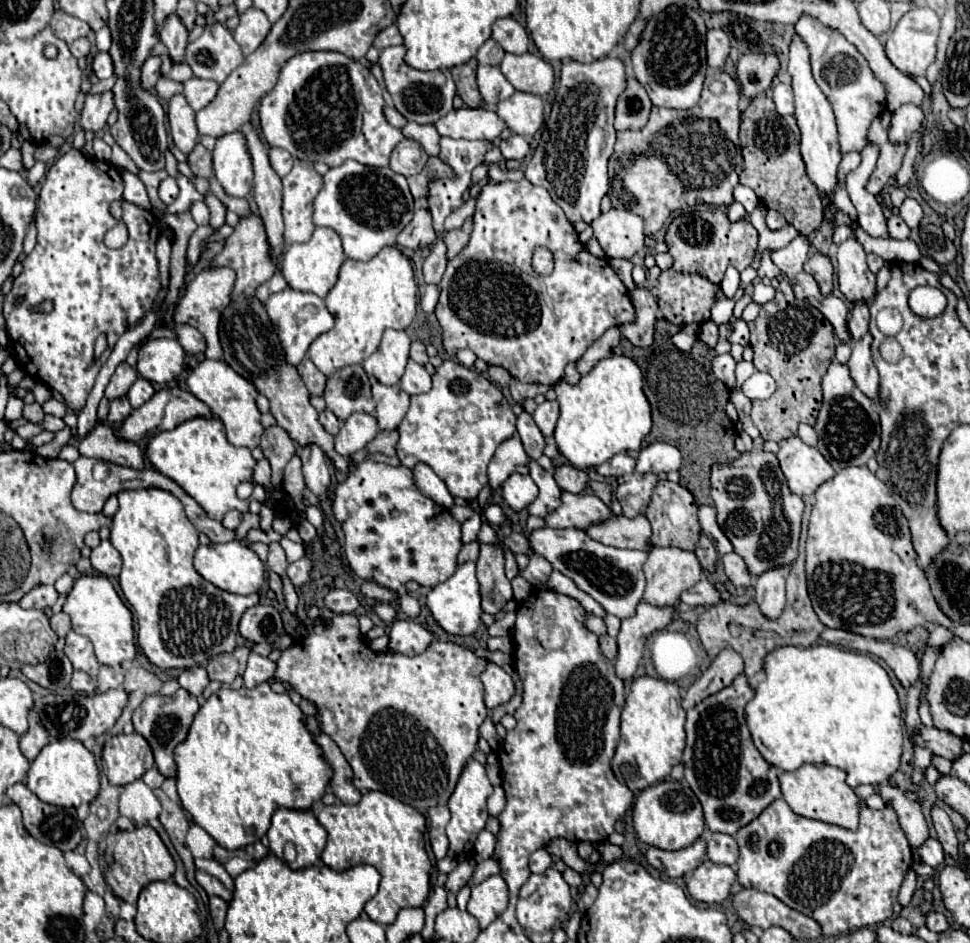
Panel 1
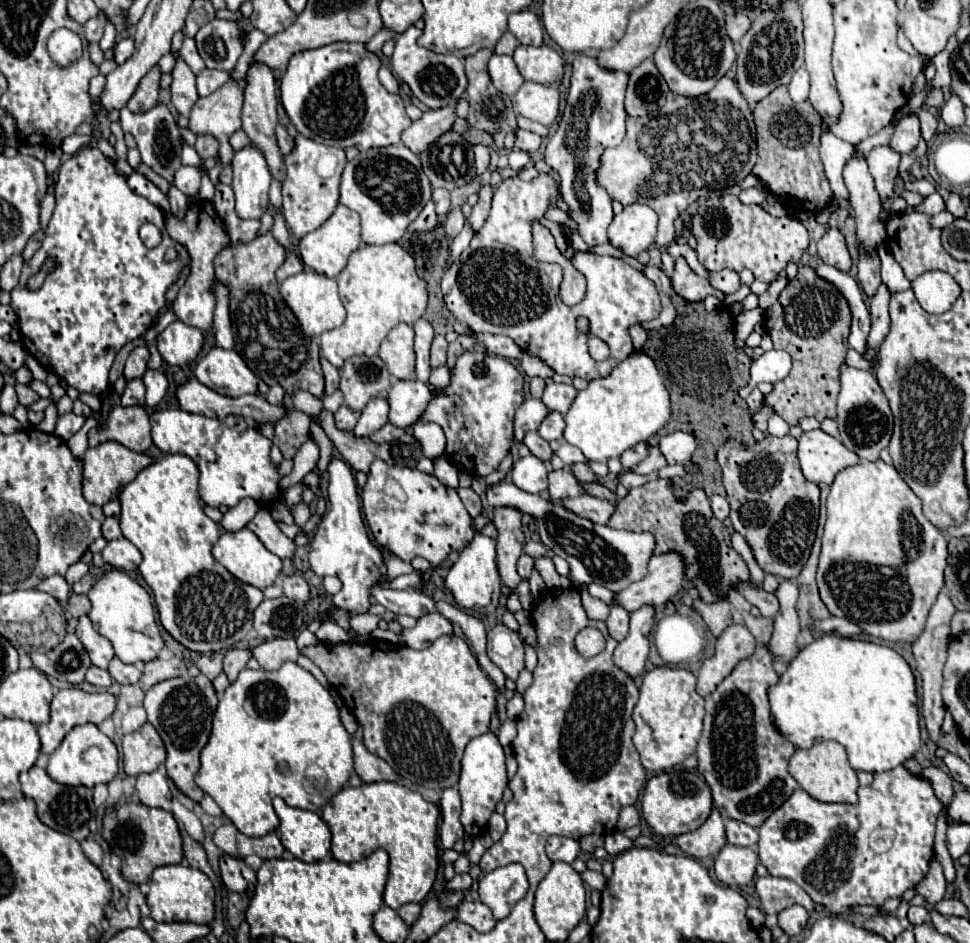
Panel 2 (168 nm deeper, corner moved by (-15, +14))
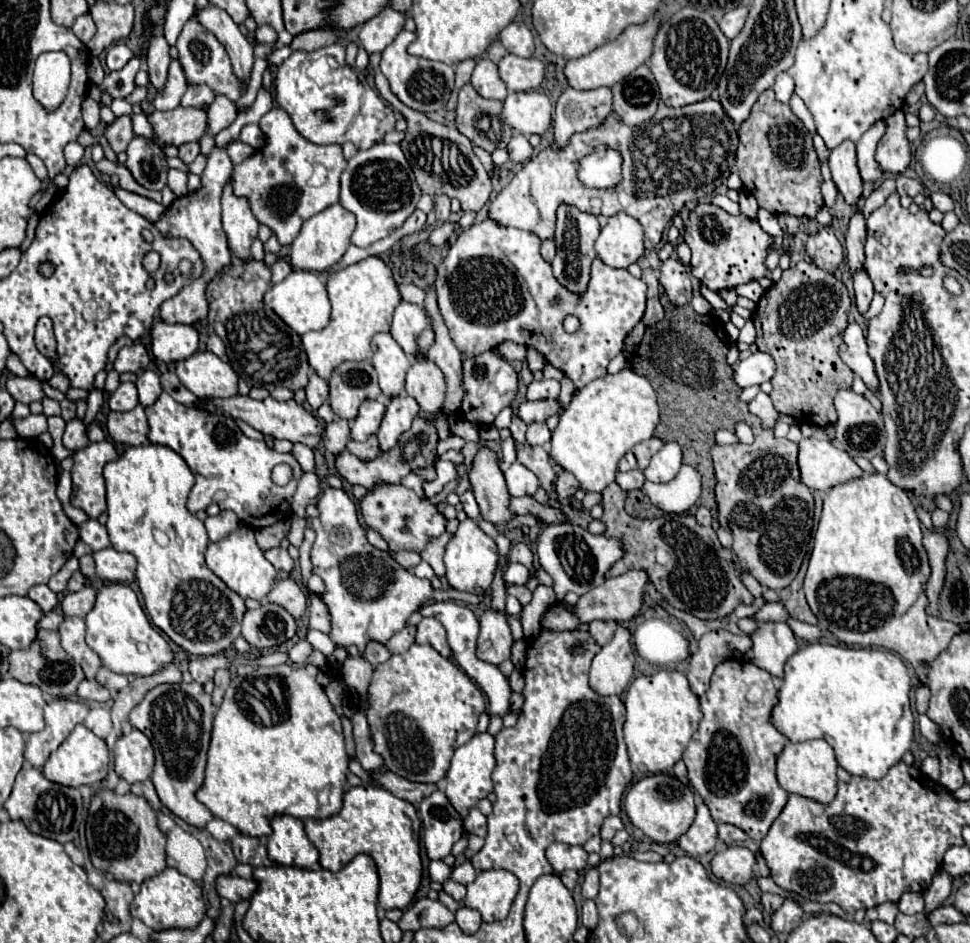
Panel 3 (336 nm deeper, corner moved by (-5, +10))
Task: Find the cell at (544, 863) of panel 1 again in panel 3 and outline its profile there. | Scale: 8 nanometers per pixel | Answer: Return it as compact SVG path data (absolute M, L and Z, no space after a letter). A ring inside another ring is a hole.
M554 843L546 851L548 861L552 863L556 873L562 873L566 869L572 871L584 871L588 867L588 853L582 847L572 847L564 843Z

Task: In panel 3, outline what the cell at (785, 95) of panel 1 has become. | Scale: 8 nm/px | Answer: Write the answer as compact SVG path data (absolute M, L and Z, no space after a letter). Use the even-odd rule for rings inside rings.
M778 73L778 77L774 79L774 85L772 85L774 93L776 93L776 99L782 101L782 103L788 103L790 95L794 93L794 79L788 75L788 73Z

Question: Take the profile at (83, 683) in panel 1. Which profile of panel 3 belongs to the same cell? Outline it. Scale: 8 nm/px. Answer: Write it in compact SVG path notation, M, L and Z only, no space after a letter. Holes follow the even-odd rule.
M84 679L80 683L80 687L78 687L78 697L86 699L86 701L100 701L100 703L104 703L104 701L110 699L110 691L106 687L98 685L98 681L94 681L94 679Z

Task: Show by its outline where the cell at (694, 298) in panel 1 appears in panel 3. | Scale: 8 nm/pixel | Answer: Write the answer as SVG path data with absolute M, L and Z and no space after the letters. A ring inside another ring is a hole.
M666 259L660 267L660 283L668 293L670 303L674 305L686 305L692 299L692 277L682 265L680 259Z

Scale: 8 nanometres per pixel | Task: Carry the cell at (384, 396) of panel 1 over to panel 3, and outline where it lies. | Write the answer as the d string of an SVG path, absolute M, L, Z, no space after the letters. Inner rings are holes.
M398 395L394 399L390 399L386 415L382 419L382 425L376 433L378 437L378 445L380 451L392 449L398 441L398 437L410 429L412 419L420 413L418 403L410 397L410 395Z

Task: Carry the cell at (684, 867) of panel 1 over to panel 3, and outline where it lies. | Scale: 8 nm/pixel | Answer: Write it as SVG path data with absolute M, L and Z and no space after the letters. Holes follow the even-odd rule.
M696 797L696 819L690 825L690 829L678 839L678 843L688 855L698 857L712 851L716 845L716 839L718 839L716 823L712 821L710 811L704 805L702 797Z

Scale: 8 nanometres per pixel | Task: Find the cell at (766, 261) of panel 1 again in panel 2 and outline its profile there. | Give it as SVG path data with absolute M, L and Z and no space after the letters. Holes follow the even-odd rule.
M736 195L710 197L698 205L690 231L694 233L698 247L698 261L708 271L722 269L750 269L760 281L774 281L788 263L798 263L808 249L808 231L796 217L772 217L760 205L744 205Z

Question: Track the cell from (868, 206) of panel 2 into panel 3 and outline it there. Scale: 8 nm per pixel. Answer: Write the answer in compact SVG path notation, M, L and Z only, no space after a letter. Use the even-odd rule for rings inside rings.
M842 141L830 151L828 165L838 191L844 195L846 203L854 205L862 195L862 177L856 165L856 145L852 141Z

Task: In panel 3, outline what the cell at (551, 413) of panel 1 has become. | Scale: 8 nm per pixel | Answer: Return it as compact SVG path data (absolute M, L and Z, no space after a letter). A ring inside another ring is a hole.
M540 379L532 381L528 385L528 401L538 401L538 399L556 399L560 395L560 383L556 379Z

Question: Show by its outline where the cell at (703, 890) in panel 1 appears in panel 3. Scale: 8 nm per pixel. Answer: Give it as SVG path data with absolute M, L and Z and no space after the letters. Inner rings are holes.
M728 847L712 857L712 873L732 885L746 885L752 879L756 855L746 847Z

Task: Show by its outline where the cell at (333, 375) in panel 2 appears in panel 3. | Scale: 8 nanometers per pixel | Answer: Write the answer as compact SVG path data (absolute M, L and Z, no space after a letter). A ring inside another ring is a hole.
M316 373L310 375L310 381L306 385L306 401L318 409L322 403L328 401L328 383L324 379L320 379Z

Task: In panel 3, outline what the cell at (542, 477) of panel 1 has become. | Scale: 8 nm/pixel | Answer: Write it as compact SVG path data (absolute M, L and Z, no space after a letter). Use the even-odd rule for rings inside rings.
M514 413L512 415L512 423L510 423L510 431L512 431L512 437L518 441L518 443L524 443L524 433L526 433L526 423Z

